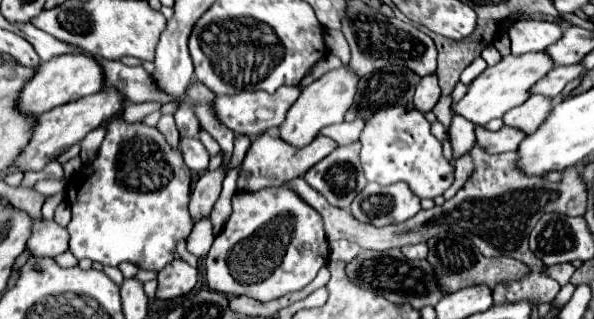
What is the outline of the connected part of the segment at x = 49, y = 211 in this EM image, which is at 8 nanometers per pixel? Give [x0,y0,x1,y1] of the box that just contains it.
[42,194,65,220]

